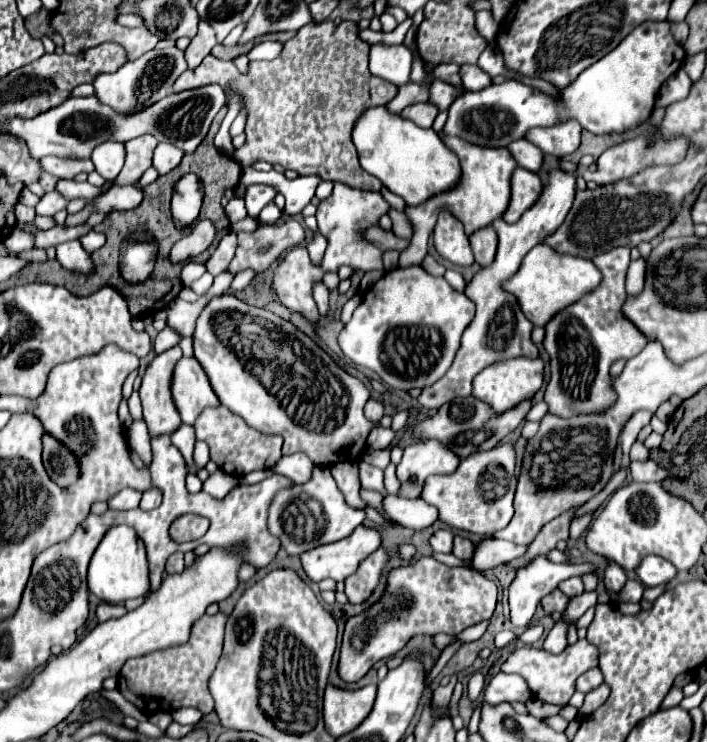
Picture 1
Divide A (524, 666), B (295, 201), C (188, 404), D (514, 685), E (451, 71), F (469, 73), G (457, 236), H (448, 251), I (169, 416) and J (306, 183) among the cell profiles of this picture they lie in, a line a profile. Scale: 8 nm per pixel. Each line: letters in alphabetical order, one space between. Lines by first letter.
A
B J
C
D
E
F
G H
I

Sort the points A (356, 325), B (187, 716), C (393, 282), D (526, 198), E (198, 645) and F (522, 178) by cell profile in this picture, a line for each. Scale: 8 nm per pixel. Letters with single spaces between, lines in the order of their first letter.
A C
B
D F
E

